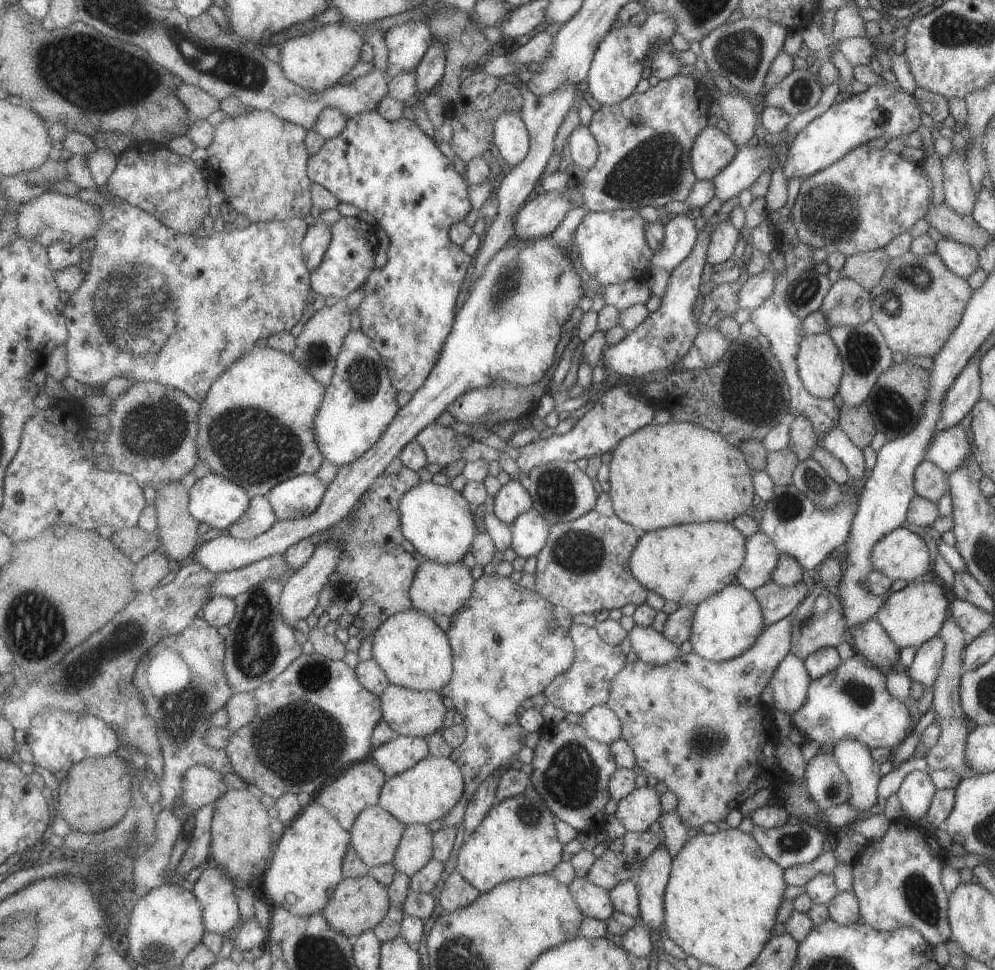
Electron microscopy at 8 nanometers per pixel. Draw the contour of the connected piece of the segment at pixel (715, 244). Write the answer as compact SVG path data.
M731 220L720 222L712 232L710 232L710 244L708 244L707 261L712 266L726 262L728 258L734 256L738 238L741 231L734 226Z

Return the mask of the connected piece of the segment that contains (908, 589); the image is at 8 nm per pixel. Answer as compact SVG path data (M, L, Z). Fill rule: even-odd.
M914 581L904 588L889 594L876 615L877 621L898 648L922 646L939 634L944 621L950 616L950 602L946 598L947 587L936 582Z

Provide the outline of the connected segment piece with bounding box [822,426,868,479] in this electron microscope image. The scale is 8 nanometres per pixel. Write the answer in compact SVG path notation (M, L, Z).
M842 427L832 428L826 438L822 439L824 448L829 450L844 466L847 468L847 474L850 479L862 478L867 475L868 469L864 464L863 449L858 448L848 435L843 431Z

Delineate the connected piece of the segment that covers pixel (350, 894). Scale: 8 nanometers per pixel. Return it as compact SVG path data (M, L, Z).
M352 845L345 858L347 877L340 884L336 896L330 901L324 912L334 930L344 933L353 940L368 931L378 928L388 918L392 908L389 887L382 884L378 878L370 875L370 869L371 866Z

